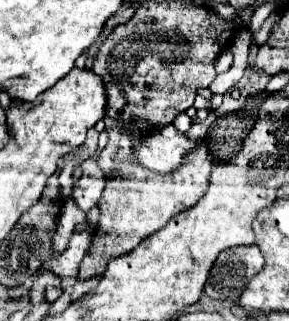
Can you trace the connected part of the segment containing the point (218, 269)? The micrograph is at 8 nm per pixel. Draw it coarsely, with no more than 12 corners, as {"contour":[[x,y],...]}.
{"contour":[[257,245],[219,253],[205,293],[237,301],[261,271]]}

